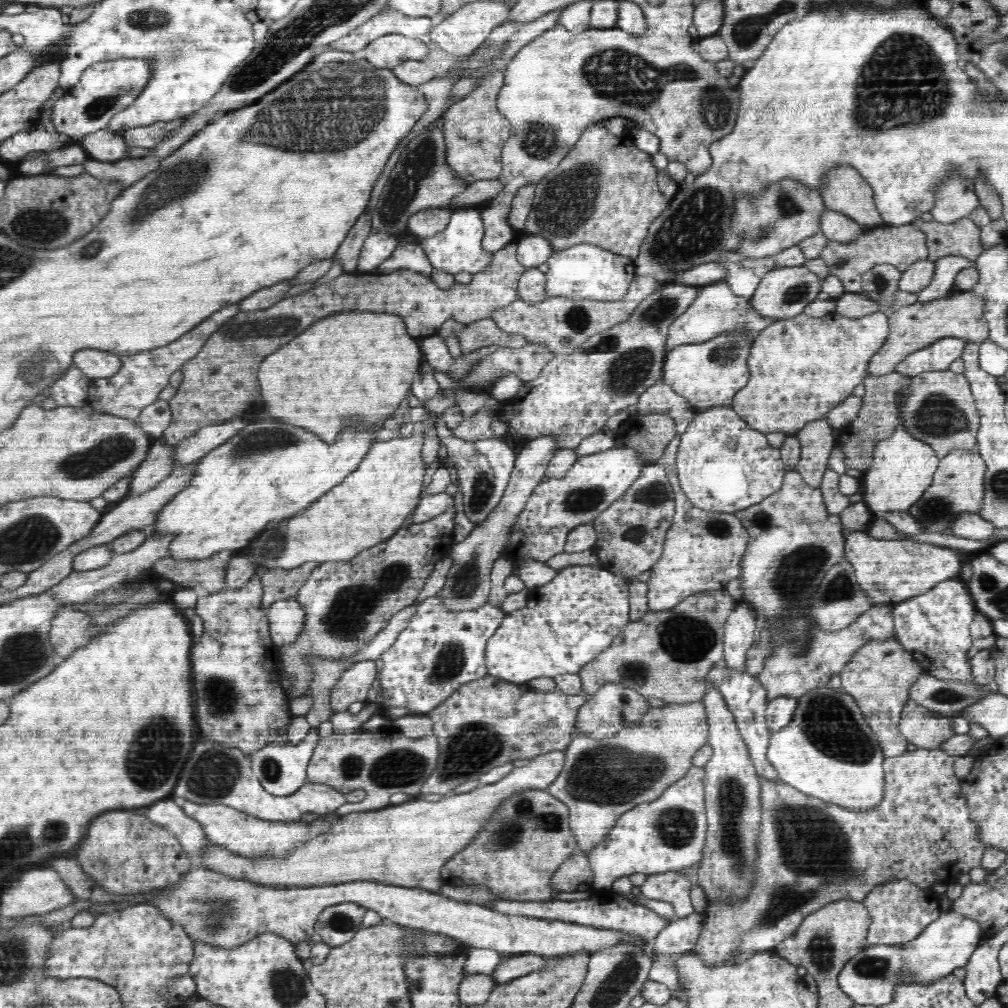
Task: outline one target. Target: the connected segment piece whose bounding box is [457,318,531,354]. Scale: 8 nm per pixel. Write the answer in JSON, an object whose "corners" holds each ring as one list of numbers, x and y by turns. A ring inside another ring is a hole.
{"corners":[[490,318,468,323,467,327,464,327,463,331,457,334,457,337,461,354,470,354,470,352,490,346,490,344,502,348,520,348,531,343,520,335,509,335,502,331,496,322]]}

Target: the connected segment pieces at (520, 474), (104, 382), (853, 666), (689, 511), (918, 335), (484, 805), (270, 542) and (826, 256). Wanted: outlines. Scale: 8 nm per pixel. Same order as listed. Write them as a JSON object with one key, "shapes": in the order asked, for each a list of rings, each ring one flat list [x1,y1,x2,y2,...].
{"shapes":[[[540,435,528,441,527,445,517,453,510,480,500,503,488,514,488,518,482,524,476,525,465,539,453,545,449,554,453,560,452,566,446,576,444,588,438,592,448,609,472,610,489,602,493,564,502,557,504,546,510,540,510,530,518,520,518,514,525,510,528,498,544,478,548,462,556,451,558,447,552,435]],[[238,304,226,306,220,312,212,314,210,320,192,328,178,340,162,347,136,352,136,354,119,355,122,366,114,376,103,379,93,379,89,383,87,403,95,413,114,415,123,419,136,421,144,407,160,399,160,392,170,384,170,377,181,370,191,358,194,358,206,341,224,322,238,314]],[[893,637,888,640,872,640,860,646,839,674,841,688,855,698,866,723,876,734,885,757,899,756,907,752,908,743,899,730,901,714,904,705,909,701,912,684,923,673,912,653,904,649,899,640]],[[676,434,676,436,670,440,670,444,666,446,664,454,658,460,655,460,655,463,666,471,669,483,673,488,675,494,675,516,666,534,662,556,660,556,660,560,652,566,651,577,647,581,649,588,647,592,647,605,652,612,660,612,674,608,685,598,688,598,688,596,695,595,699,592,723,591,726,589,726,585,730,580,739,578,740,572,742,572,742,556,744,556,749,543,748,531,744,528,740,520,736,518,735,514,701,510,694,506,685,495,679,483,676,470,676,456,680,446,680,439,681,435]],[[957,290,950,297,927,304,916,302,904,306,889,318,889,335,882,348,868,364,868,373,873,376,884,376,895,372,896,364,900,364,906,356,917,350,926,348,938,339,956,337,974,343,982,343,988,339,988,323,984,316,986,301,976,297,971,291]],[[565,750,548,752,548,754,528,759,528,764,514,767,513,772,502,778,498,783,488,784,472,790,472,792,458,794,432,802,424,799,412,798,399,805,384,806,366,812,355,812,341,816,324,834,314,836,308,843,295,849,288,857,282,859,248,858,236,855,218,845,207,847,202,867,218,871,226,876,236,877,245,881,252,881,272,886,324,886,337,885,354,881,376,881,377,883,396,885,404,888,424,889,438,893,445,886,441,870,446,861,451,860,457,853,464,851,482,830,482,826,490,820,500,804,506,802,510,796,528,790,548,790,562,773,565,760]],[[421,430,406,437,396,435,388,441,374,441,346,480,300,514,268,526,266,536,256,546,254,542,249,545,251,561,268,568,261,576,262,608,267,609,276,600,295,597,319,564,350,560,367,548,384,544,402,528,421,499,422,477,428,468,422,456,423,442]],[[905,224,894,229,890,229,887,225,884,228,876,228,862,232,861,236,854,242,849,244,840,244,835,241,830,241,821,252,821,260,830,268,831,275,836,276,842,281,845,293,862,294,868,299,877,300,883,309,892,308,893,302,891,298,879,298,874,293,864,293,862,278,873,267,880,264,888,264,896,267,896,269,904,272,912,264,918,260,929,259,929,249,927,246,926,233,922,230,917,230,917,227,910,224]]]}

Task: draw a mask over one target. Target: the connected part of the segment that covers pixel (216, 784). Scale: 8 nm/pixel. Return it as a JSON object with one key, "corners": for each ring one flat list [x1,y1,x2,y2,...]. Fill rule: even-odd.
{"corners":[[203,739,196,741,194,754,186,762,182,776,176,784,173,795,184,797,196,804,223,804,265,821,292,822,300,819,304,812,327,814,336,812,348,803,346,794,326,784,306,782,301,790,292,796,274,796,262,788,251,767,251,758,238,748]]}

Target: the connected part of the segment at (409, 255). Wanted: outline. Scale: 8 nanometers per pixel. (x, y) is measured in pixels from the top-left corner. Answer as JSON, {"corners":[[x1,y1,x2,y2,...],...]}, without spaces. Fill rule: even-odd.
{"corners":[[401,242,392,258,380,264,375,272,383,275,396,272,396,270,412,270,431,276,435,269,432,267,426,252,420,246]]}

